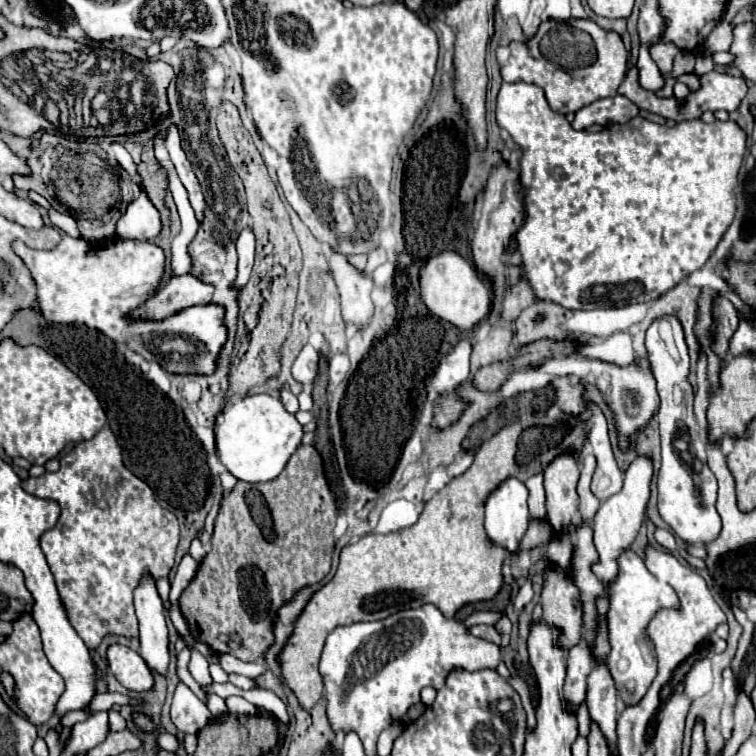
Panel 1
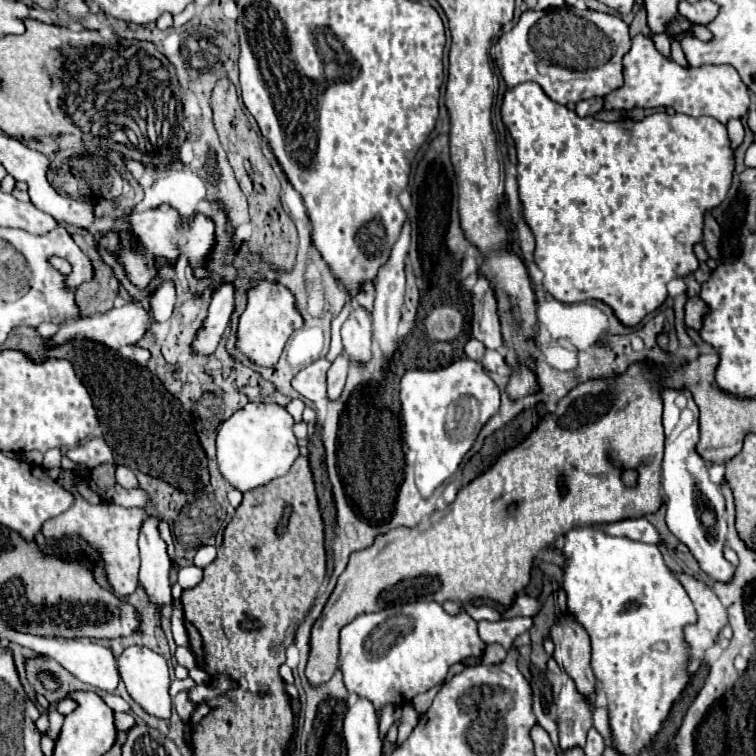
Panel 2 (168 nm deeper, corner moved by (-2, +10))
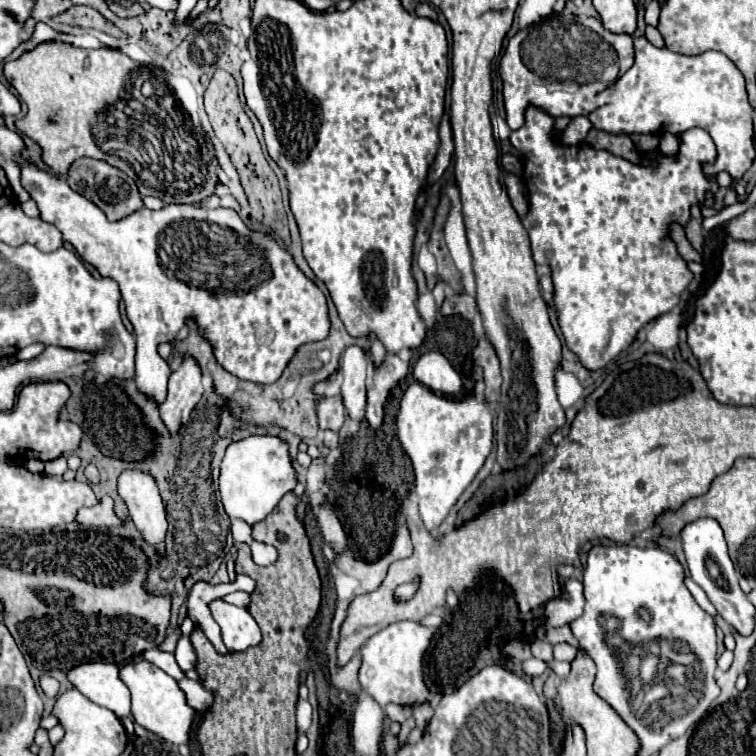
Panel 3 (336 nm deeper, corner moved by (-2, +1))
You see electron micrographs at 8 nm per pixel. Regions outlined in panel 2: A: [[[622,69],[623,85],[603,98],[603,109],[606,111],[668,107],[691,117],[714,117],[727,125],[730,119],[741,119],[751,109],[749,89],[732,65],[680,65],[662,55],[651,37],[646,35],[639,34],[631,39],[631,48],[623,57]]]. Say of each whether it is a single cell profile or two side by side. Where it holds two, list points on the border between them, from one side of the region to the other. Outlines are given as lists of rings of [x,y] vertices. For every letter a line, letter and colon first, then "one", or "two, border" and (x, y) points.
A: one

